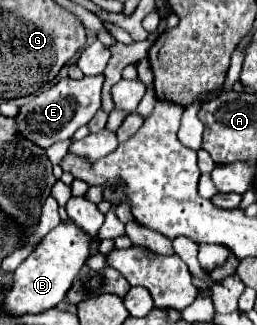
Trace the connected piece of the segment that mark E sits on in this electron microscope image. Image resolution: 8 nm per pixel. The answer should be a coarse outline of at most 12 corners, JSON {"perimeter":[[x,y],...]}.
{"perimeter":[[65,77],[17,113],[17,131],[47,149],[101,107],[105,77]]}

